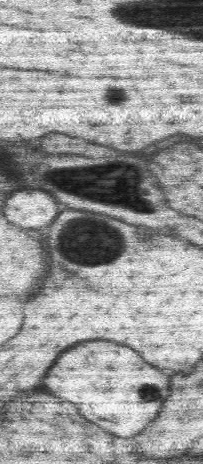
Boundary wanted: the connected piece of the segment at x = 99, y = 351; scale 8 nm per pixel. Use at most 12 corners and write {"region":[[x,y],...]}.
{"region":[[83,342],[49,394],[128,440],[157,418],[171,376],[135,350]]}

